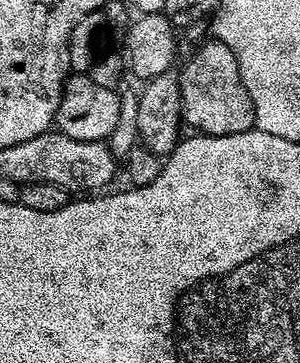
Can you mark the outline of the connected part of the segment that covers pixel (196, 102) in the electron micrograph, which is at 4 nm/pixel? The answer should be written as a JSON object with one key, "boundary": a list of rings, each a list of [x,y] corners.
{"boundary":[[[210,40],[199,54],[181,70],[180,86],[183,92],[183,116],[192,131],[213,136],[229,136],[245,132],[255,125],[255,108],[247,86],[239,71],[237,60],[229,47],[218,40]]]}

